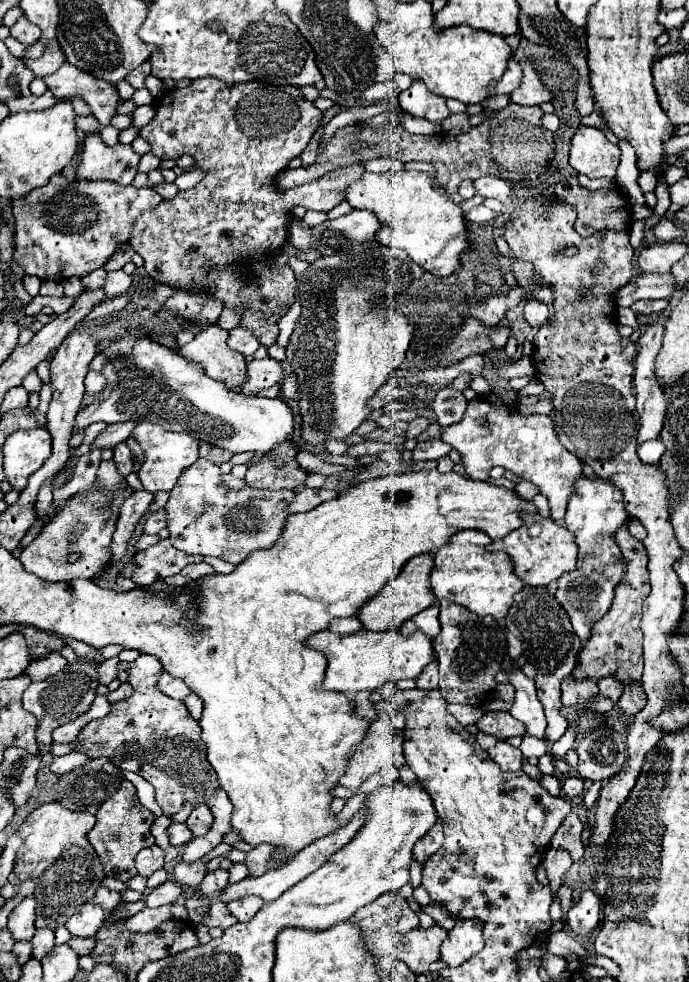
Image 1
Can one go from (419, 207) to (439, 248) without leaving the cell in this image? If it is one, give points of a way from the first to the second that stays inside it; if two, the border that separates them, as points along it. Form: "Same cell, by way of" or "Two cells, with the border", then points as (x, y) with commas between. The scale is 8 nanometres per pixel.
Same cell, by way of (433, 228)

